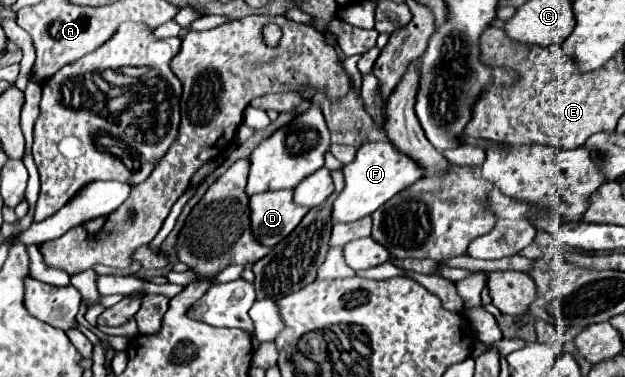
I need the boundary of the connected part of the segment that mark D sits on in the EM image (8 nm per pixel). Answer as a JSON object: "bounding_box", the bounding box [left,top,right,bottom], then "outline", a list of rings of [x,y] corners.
{"bounding_box":[250,192,308,248],"outline":[[[264,192],[250,198],[250,230],[252,236],[274,248],[282,242],[306,216],[308,208],[292,204],[292,192]]]}

